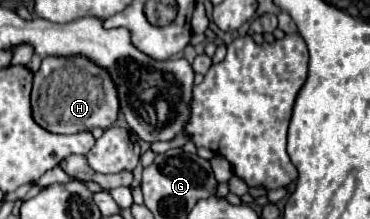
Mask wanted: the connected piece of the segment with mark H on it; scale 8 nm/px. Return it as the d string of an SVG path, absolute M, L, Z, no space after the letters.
M83 56L43 58L39 76L41 76L41 88L33 90L31 106L33 106L33 120L41 128L53 134L77 134L93 128L105 130L117 120L119 100L115 84L111 82L109 74L103 68L95 66L87 58Z

